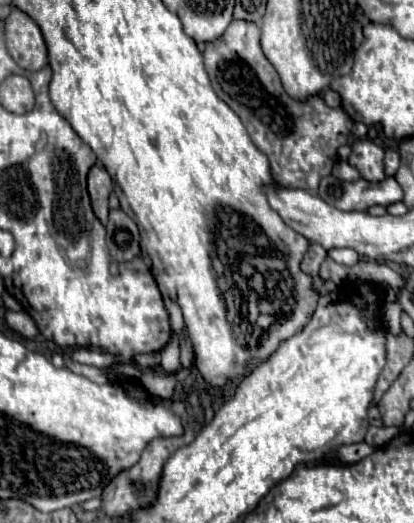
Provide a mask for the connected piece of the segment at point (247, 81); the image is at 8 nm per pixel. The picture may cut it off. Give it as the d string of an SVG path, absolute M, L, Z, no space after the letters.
M233 20L219 40L207 44L203 60L215 94L241 118L257 150L269 158L273 180L317 194L319 180L329 176L337 162L339 146L349 142L349 116L341 108L329 108L319 96L307 102L289 98L261 52L259 28L253 22Z

